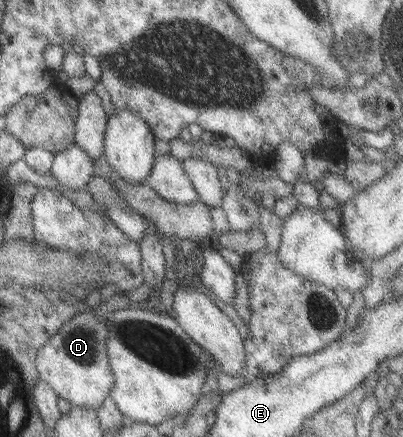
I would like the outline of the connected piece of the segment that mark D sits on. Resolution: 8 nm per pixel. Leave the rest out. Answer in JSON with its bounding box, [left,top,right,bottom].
[36,311,115,410]

